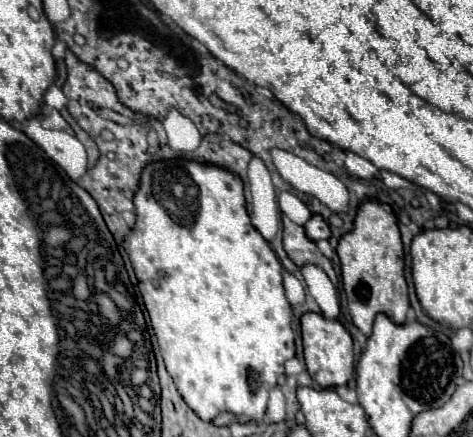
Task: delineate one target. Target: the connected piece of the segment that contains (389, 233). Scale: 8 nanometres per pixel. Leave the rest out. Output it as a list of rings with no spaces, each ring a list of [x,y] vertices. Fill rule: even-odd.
[[[364,201],[356,213],[354,219],[354,229],[350,233],[346,233],[336,249],[338,257],[340,257],[340,269],[342,269],[342,287],[344,293],[348,297],[348,313],[352,317],[352,323],[358,327],[360,333],[364,333],[366,337],[370,337],[372,333],[372,323],[374,317],[378,313],[384,313],[386,317],[390,317],[392,323],[396,325],[404,325],[408,319],[408,285],[404,279],[404,251],[402,251],[402,239],[400,239],[400,231],[396,225],[396,215],[394,211],[378,201]]]

